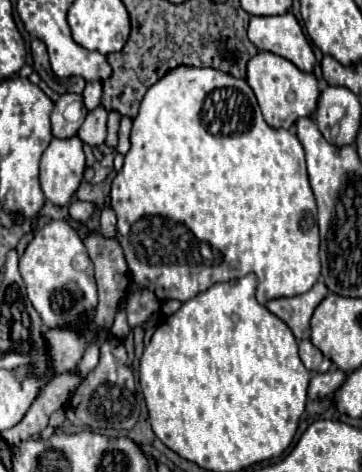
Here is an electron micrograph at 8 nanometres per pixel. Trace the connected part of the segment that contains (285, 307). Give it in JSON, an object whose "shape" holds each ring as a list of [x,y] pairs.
{"shape":[[[316,282],[304,294],[290,296],[290,298],[274,298],[266,302],[266,308],[272,314],[276,314],[280,320],[284,320],[292,330],[292,334],[296,336],[296,340],[300,342],[304,338],[310,338],[310,318],[316,306],[326,298],[326,294],[328,288],[324,286],[324,282]]]}

